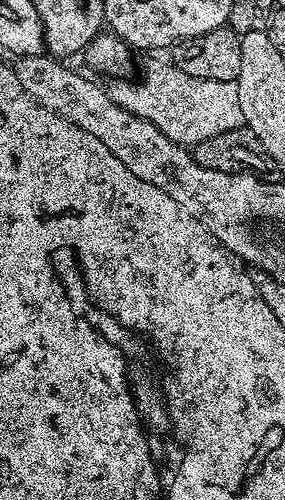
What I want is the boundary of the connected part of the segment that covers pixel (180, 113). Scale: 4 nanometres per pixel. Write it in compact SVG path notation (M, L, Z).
M151 60L145 66L145 82L139 84L132 79L112 78L104 85L110 101L132 115L139 116L157 128L173 143L192 148L210 139L211 136L222 135L223 132L238 130L244 125L243 108L240 107L237 81L205 80L202 77L189 76L172 62Z

